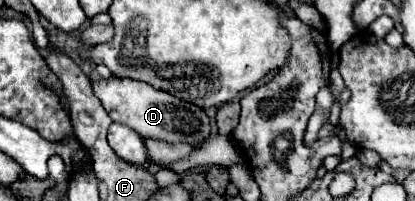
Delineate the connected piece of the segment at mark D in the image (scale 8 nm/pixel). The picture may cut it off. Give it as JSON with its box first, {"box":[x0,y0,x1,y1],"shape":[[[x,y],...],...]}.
{"box":[92,75,210,147],"shape":[[[112,75],[110,79],[92,81],[92,87],[94,87],[94,95],[102,101],[112,121],[128,125],[144,139],[152,137],[152,139],[160,139],[168,143],[190,143],[198,147],[204,139],[210,137],[210,119],[200,107],[196,107],[194,103],[180,101],[166,91],[158,91],[156,87],[150,87],[148,83],[126,79],[126,77],[120,79]]]}

